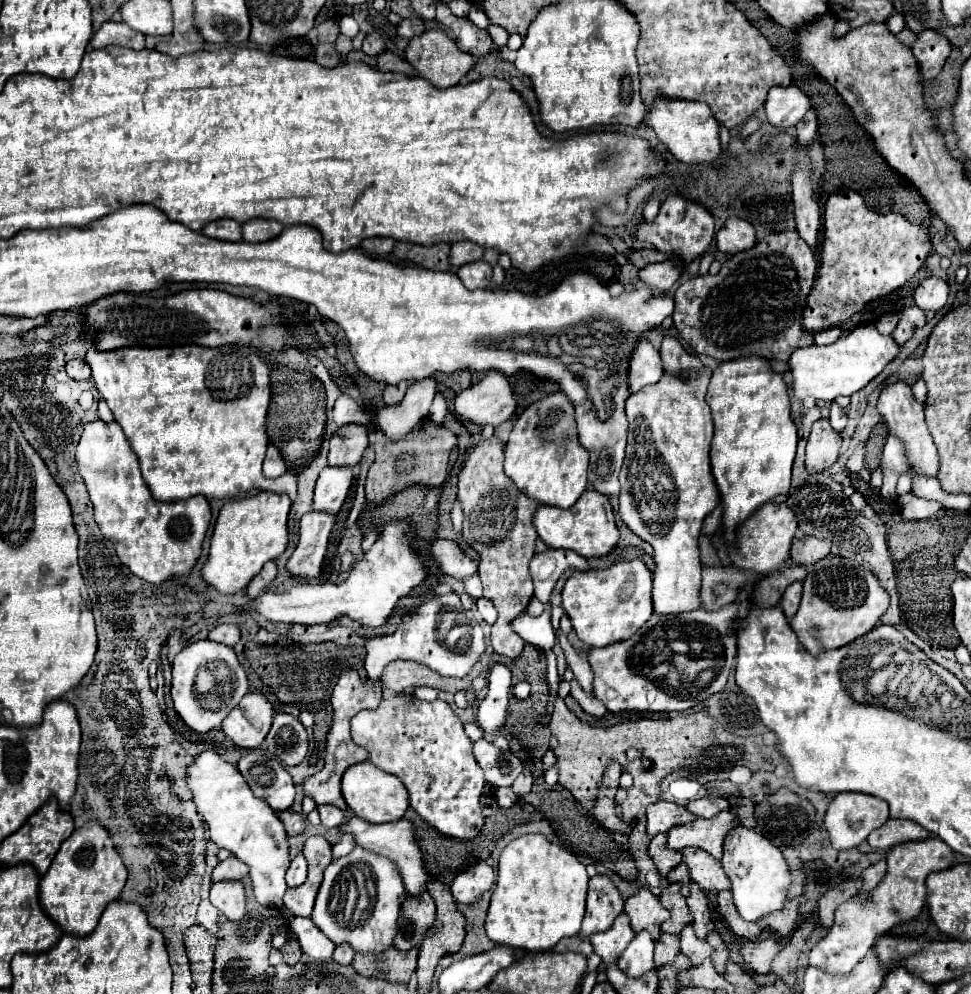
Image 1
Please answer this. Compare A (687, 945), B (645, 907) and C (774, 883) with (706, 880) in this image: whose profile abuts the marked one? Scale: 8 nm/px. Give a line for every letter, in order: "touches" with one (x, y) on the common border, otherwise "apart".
A: apart
B: apart
C: touches (725, 874)

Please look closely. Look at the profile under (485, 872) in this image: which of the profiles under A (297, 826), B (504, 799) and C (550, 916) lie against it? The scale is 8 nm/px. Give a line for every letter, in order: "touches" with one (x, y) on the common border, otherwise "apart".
A: apart
B: apart
C: touches (494, 880)

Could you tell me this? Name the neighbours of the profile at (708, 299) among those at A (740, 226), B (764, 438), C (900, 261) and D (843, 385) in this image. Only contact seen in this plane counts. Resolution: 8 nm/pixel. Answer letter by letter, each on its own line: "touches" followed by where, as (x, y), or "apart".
A: touches (742, 250)
B: touches (746, 356)
C: touches (809, 295)
D: touches (797, 347)

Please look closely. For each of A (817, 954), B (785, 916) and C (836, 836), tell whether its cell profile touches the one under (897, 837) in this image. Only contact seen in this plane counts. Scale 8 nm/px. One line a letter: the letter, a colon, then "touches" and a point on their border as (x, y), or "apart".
A: touches (908, 840)
B: apart
C: touches (876, 828)

